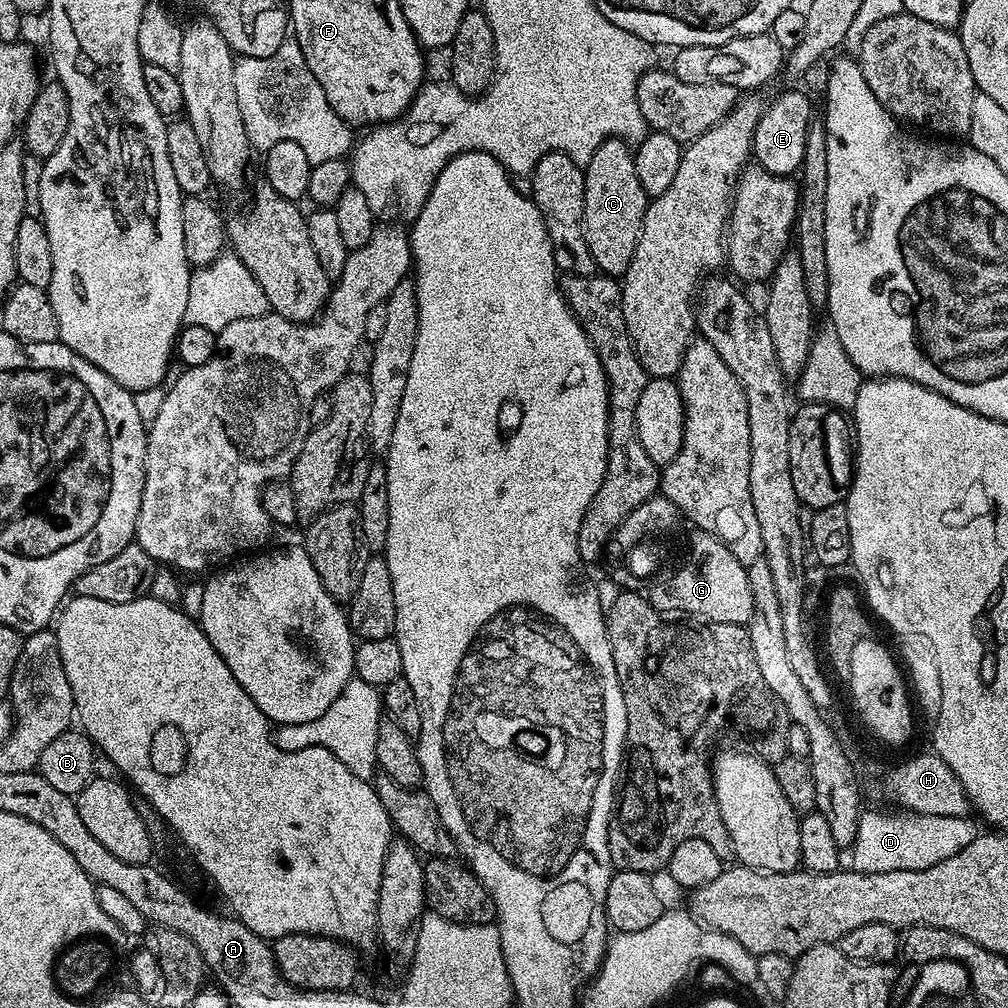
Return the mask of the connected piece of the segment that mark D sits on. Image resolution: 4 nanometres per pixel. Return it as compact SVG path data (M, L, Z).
M861 811L858 834L850 849L851 871L882 874L890 870L926 870L966 850L966 846L970 846L978 834L977 821L972 821L972 818L924 813L904 815L908 816L895 816L892 812Z

